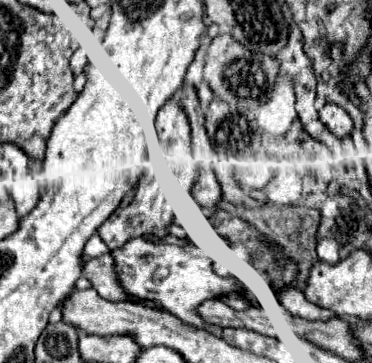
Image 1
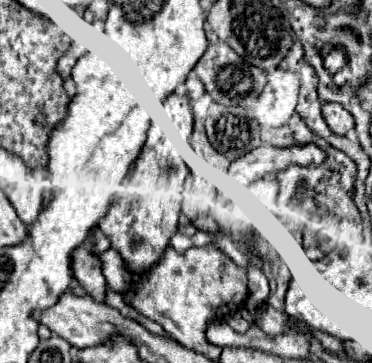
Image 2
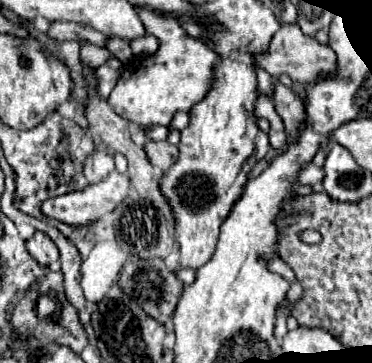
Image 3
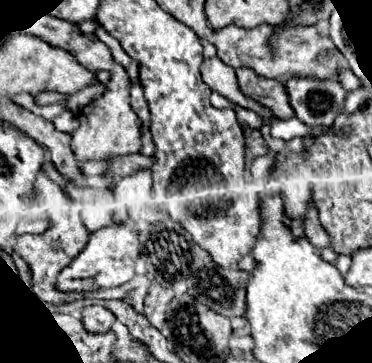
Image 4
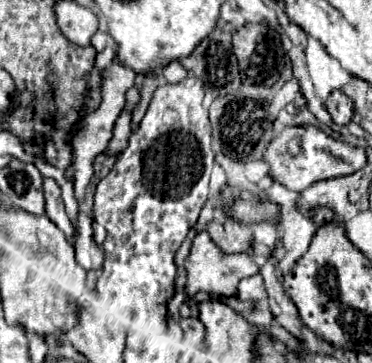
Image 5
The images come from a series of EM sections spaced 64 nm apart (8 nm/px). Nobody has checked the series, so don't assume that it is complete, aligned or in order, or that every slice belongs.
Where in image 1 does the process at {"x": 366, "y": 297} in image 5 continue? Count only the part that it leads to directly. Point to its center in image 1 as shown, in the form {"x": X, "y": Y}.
{"x": 355, "y": 287}

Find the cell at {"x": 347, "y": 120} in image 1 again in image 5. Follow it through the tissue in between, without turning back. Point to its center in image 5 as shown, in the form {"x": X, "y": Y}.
{"x": 341, "y": 106}

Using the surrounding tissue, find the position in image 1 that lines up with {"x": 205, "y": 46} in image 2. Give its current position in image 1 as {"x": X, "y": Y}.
{"x": 207, "y": 37}

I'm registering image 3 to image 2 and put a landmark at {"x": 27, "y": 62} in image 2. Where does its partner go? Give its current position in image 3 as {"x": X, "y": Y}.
{"x": 334, "y": 293}

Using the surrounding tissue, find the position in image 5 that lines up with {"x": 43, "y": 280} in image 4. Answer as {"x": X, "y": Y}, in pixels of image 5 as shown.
{"x": 359, "y": 172}

